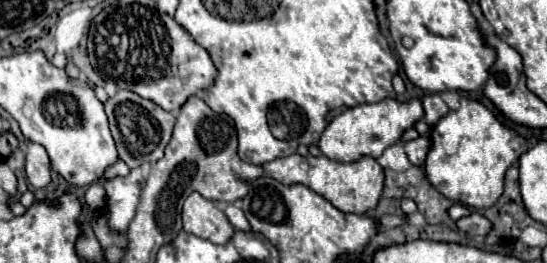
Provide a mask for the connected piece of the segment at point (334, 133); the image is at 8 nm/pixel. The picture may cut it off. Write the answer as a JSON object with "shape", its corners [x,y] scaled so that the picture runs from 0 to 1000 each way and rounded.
{"shape":[[[698,376],[691,392],[651,399],[644,414],[633,414],[625,437],[611,445],[611,460],[589,506],[581,559],[596,597],[611,612],[625,612],[625,620],[651,612],[665,589],[691,605],[702,582],[702,567],[731,544],[735,506],[757,483],[757,468],[768,460],[771,445],[775,445],[775,422],[771,422],[768,376],[750,376],[750,384]]]}

